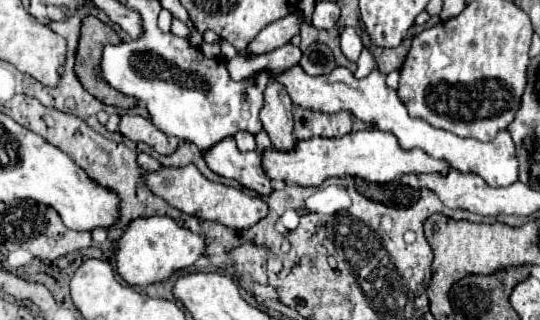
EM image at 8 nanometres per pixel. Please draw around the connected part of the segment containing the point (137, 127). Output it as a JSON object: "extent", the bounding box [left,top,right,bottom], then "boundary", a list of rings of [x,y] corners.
{"extent":[120,115,178,155],"boundary":[[[122,115],[120,133],[126,139],[132,139],[136,143],[142,141],[142,143],[154,147],[162,155],[170,155],[178,147],[178,137],[168,137],[166,133],[156,129],[150,119],[146,119],[142,115]]]}

